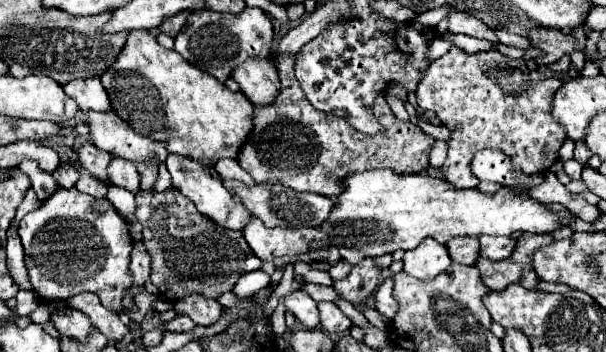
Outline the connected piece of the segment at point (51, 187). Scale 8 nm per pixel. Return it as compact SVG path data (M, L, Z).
M24 161L24 171L32 181L32 189L36 191L38 199L46 199L50 195L54 195L54 191L58 189L52 173L42 173L42 169L38 169L38 165L34 165L34 161Z

